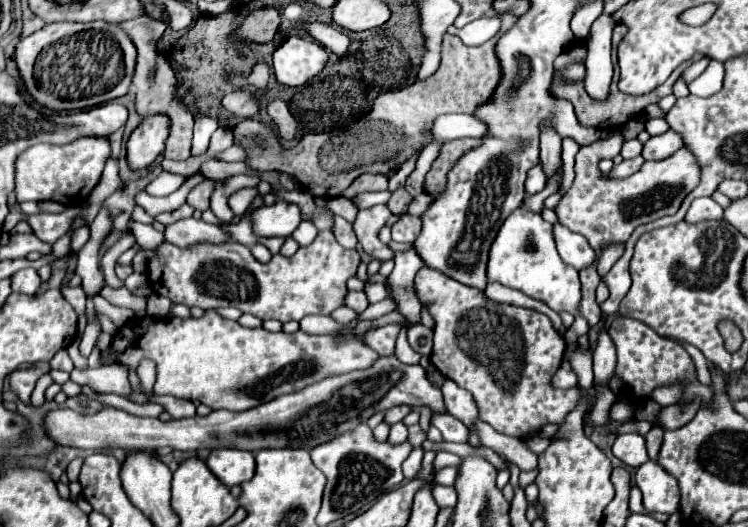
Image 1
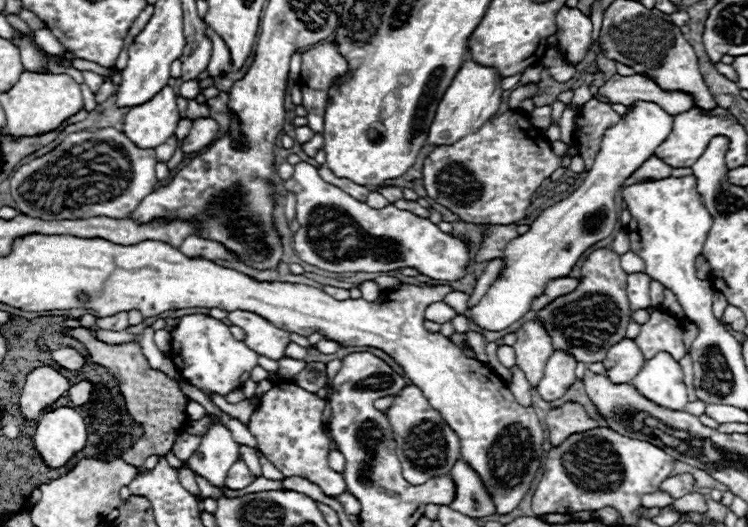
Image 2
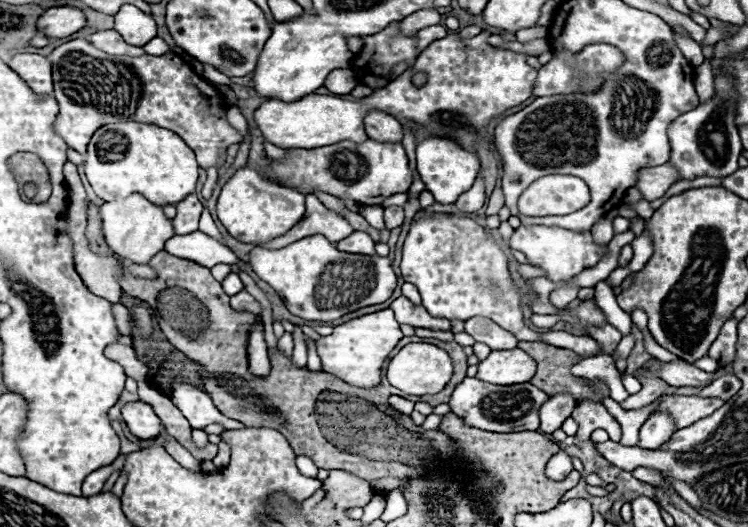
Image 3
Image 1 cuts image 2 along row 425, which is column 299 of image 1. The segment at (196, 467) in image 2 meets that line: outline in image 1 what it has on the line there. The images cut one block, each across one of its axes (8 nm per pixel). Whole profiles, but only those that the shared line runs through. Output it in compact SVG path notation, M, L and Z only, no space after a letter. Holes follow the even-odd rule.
M278 198L274 204L262 204L254 208L248 218L252 220L252 230L260 238L272 238L272 236L290 236L298 224L300 224L300 210L296 204L290 204L282 198Z

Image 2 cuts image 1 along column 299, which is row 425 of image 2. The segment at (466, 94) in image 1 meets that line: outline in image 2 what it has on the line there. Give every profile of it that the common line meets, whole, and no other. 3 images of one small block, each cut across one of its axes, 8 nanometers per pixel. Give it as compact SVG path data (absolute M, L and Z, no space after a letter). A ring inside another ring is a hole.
M74 328L72 334L76 340L80 340L88 352L90 352L90 358L96 362L96 364L102 364L106 366L120 382L120 392L126 400L126 408L128 412L132 414L132 418L142 424L144 428L144 434L142 438L122 454L122 460L126 460L126 464L134 464L134 466L142 466L144 460L152 454L158 454L158 456L164 456L172 444L174 444L174 438L176 434L180 432L182 424L186 422L186 404L190 402L188 396L184 396L178 388L178 384L168 378L164 372L160 370L154 370L150 368L148 360L144 358L142 354L142 348L138 344L138 340L134 342L126 342L126 344L106 344L98 338L94 338L90 332L86 332L84 328Z

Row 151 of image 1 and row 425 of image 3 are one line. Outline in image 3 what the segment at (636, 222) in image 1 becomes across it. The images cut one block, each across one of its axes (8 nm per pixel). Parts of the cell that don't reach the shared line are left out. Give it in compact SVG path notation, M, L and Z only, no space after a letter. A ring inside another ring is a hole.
M672 396L666 398L656 410L670 410L678 428L686 428L700 418L706 418L724 404L720 398L700 398L700 396ZM590 400L576 402L572 418L580 426L578 434L576 434L576 438L580 438L580 440L588 440L590 434L598 428L606 430L611 440L619 442L621 439L622 432L619 423L600 402L590 402Z

